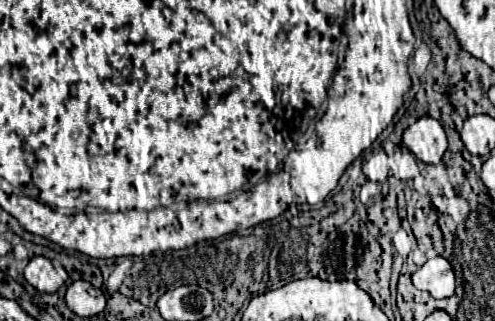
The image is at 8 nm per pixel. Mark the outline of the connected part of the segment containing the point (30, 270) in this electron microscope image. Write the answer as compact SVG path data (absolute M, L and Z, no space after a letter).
M32 257L24 269L24 277L26 281L36 287L42 293L54 293L58 291L58 287L62 287L68 279L68 273L64 271L64 267L58 263L54 263L48 257Z

